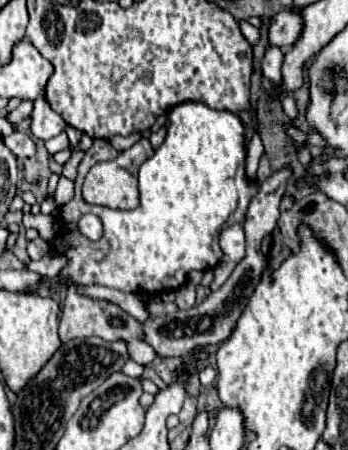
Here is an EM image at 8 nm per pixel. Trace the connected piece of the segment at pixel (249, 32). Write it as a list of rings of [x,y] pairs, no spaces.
[[[240,22],[240,30],[242,30],[244,38],[246,38],[250,44],[256,44],[256,42],[260,40],[260,30],[254,28],[252,24],[248,24],[248,22]]]

